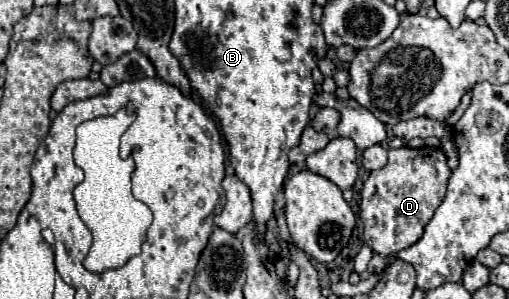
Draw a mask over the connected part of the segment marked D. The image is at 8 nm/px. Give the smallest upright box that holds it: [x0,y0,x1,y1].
[360,149,452,257]

